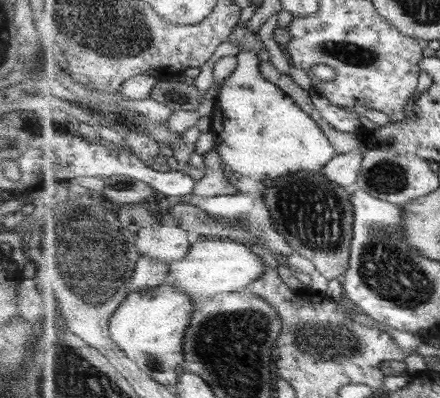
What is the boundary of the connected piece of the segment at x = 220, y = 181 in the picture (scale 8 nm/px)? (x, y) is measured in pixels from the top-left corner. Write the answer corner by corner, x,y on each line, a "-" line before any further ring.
213,148
204,156
205,175
196,180
196,186
192,194
203,198
240,194
240,189
236,188
229,181
229,177
225,175
223,159
221,159
221,154
217,153
217,149

